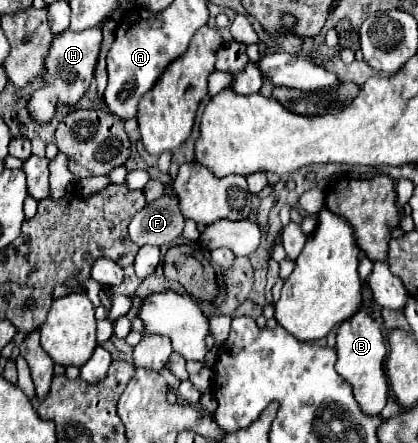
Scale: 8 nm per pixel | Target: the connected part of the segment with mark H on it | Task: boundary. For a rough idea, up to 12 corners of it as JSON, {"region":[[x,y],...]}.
{"region":[[101,28],[65,30],[45,56],[43,86],[27,98],[39,126],[87,94]]}

